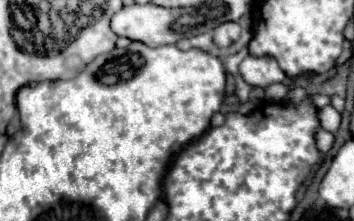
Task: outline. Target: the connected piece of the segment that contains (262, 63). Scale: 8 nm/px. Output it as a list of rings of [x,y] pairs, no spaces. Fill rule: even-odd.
[[[248,54],[240,64],[240,74],[250,86],[262,86],[262,88],[266,88],[272,82],[286,80],[286,74],[280,70],[278,62],[272,56]]]

